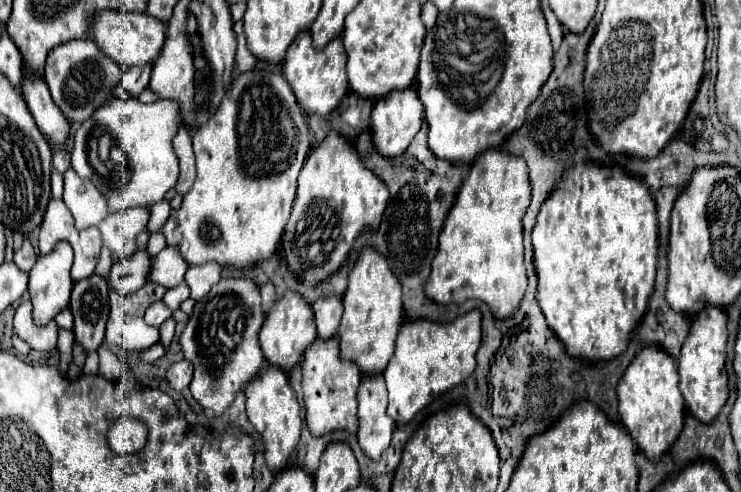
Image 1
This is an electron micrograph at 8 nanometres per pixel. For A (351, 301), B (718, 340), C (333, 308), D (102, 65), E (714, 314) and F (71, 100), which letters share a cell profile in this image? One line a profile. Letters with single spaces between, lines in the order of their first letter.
A
B E
C
D F

